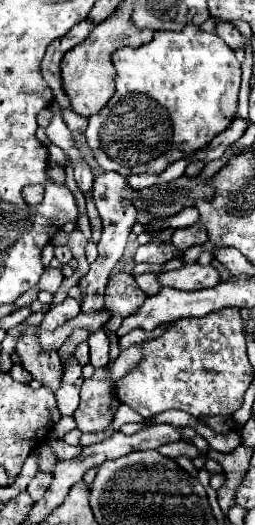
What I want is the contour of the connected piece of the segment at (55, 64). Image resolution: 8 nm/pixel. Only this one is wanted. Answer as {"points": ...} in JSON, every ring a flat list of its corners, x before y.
{"points":[[81,21,79,25,75,25,75,27,71,29,71,33,67,33,67,35,61,37,61,39,55,39,55,41,49,45,49,49,47,49,45,57,43,57,41,73,43,73,43,77,47,79,47,83,51,85,53,93,55,93,55,99,57,99,57,105,59,105,61,109,71,109,71,99,69,99,69,95,67,95,65,89,63,89,61,59,63,59,63,55,65,55,69,49,73,49,75,45,79,45,79,43,91,33,91,29,93,29,93,25,87,25,87,21]]}

